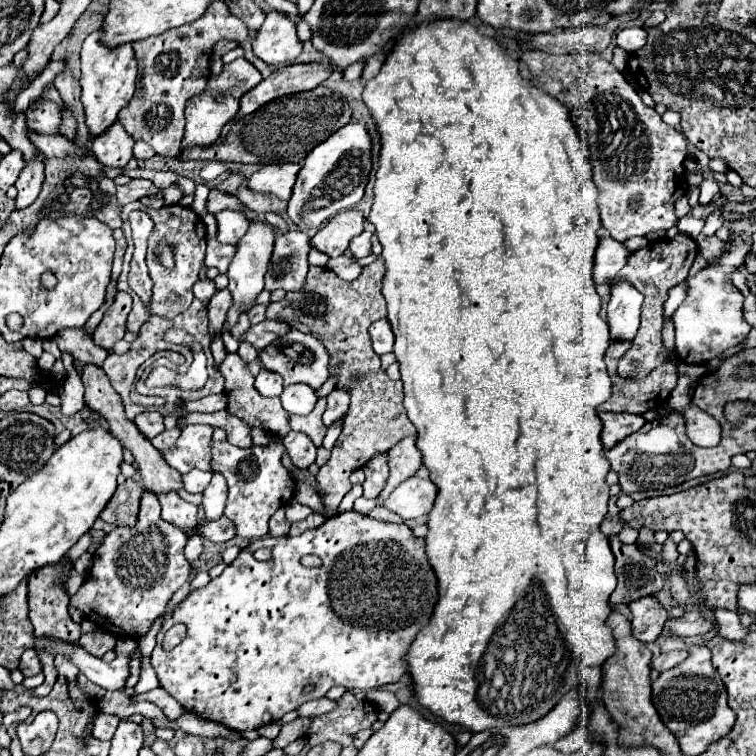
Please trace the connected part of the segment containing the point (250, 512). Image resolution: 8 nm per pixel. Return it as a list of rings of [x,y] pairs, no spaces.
[[[212,441],[211,452],[210,471],[222,473],[228,483],[228,499],[226,499],[224,515],[236,523],[240,537],[248,537],[248,539],[264,537],[268,533],[270,517],[280,507],[286,507],[290,503],[296,489],[288,469],[280,461],[284,447],[278,445],[278,453],[276,453],[274,449],[262,449],[262,447],[240,449],[227,441]]]

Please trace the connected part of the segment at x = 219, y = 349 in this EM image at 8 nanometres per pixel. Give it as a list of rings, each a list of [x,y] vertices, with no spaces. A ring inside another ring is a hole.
[[[218,337],[216,341],[212,341],[210,351],[212,351],[212,357],[214,357],[214,369],[218,371],[218,369],[220,369],[222,359],[226,357],[226,349],[224,349],[224,343],[222,343],[222,339],[220,339],[220,337]]]

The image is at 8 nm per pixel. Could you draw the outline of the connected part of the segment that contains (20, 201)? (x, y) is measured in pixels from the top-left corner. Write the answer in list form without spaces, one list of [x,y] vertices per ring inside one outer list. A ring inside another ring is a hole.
[[[34,155],[24,165],[24,169],[20,171],[20,177],[16,181],[16,189],[18,189],[16,207],[24,209],[30,203],[34,203],[36,197],[38,197],[38,193],[40,193],[42,183],[44,183],[44,161],[38,155]]]

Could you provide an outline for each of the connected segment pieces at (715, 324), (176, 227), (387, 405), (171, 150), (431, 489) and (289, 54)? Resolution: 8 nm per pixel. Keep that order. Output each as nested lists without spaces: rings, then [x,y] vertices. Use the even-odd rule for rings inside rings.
[[[730,235],[730,243],[724,243],[720,259],[708,263],[700,273],[686,277],[686,299],[672,315],[678,361],[688,365],[702,365],[704,361],[710,361],[722,355],[726,349],[738,345],[750,333],[750,325],[742,317],[744,297],[730,279],[730,275],[740,265],[744,265],[748,253],[750,247],[744,243],[744,239],[740,235]]]
[[[135,201],[123,206],[121,217],[123,220],[121,229],[128,247],[124,255],[124,269],[122,269],[122,275],[120,275],[120,279],[118,279],[118,289],[130,293],[132,299],[134,299],[134,305],[132,305],[130,315],[128,315],[126,327],[128,327],[132,333],[138,333],[138,329],[142,327],[142,323],[146,323],[146,319],[150,319],[150,315],[162,315],[162,317],[166,317],[166,319],[172,319],[172,317],[176,317],[178,313],[186,311],[186,309],[190,307],[190,303],[194,301],[192,285],[198,281],[198,273],[200,273],[200,269],[204,267],[206,227],[204,227],[202,219],[200,219],[190,207],[182,207],[182,205],[170,205],[170,207],[164,205],[164,207],[160,207],[160,209],[152,209],[152,207],[144,206],[140,201]],[[134,210],[146,211],[146,213],[150,215],[150,219],[154,221],[154,235],[150,235],[150,243],[148,243],[148,251],[146,251],[148,273],[150,273],[150,277],[152,277],[152,281],[154,281],[154,299],[152,299],[148,305],[144,305],[144,303],[140,301],[140,297],[132,291],[127,281],[134,249],[128,215],[130,215],[130,211]],[[162,239],[166,239],[166,241],[174,247],[174,259],[176,259],[176,267],[174,267],[174,269],[164,269],[164,267],[156,261],[156,257],[152,255],[156,243],[162,241]]]
[[[378,259],[364,267],[362,275],[348,283],[336,277],[324,267],[310,267],[310,277],[306,279],[304,291],[290,291],[284,297],[284,307],[270,305],[266,317],[286,321],[290,327],[312,333],[320,339],[330,355],[330,377],[336,379],[336,389],[350,391],[350,407],[344,417],[344,427],[336,445],[332,449],[330,461],[320,467],[316,481],[324,491],[322,501],[328,509],[336,509],[342,497],[352,489],[348,475],[368,463],[370,457],[388,451],[402,437],[416,435],[414,425],[408,421],[406,409],[402,405],[402,381],[392,381],[380,369],[380,357],[372,351],[372,341],[368,327],[386,317],[386,301],[380,293],[384,277],[384,261]],[[312,297],[312,309],[310,309]],[[342,363],[342,365],[340,365]],[[340,365],[336,373],[334,367]]]
[[[210,3],[206,15],[188,27],[190,29],[172,29],[132,45],[138,61],[138,89],[130,105],[120,111],[118,121],[134,141],[146,141],[162,157],[178,155],[186,123],[184,107],[190,97],[202,93],[206,87],[210,77],[212,47],[222,39],[236,43],[248,39],[248,27],[228,11],[226,3]]]
[[[408,477],[402,481],[388,499],[378,501],[378,499],[366,499],[364,496],[356,499],[353,510],[367,515],[374,506],[386,507],[388,511],[400,515],[404,521],[416,519],[422,515],[428,515],[428,511],[434,505],[436,499],[436,487],[430,479],[420,479],[420,477]]]
[[[270,11],[262,27],[256,31],[252,51],[258,59],[274,67],[294,63],[302,51],[302,43],[296,35],[296,25],[284,13]]]

